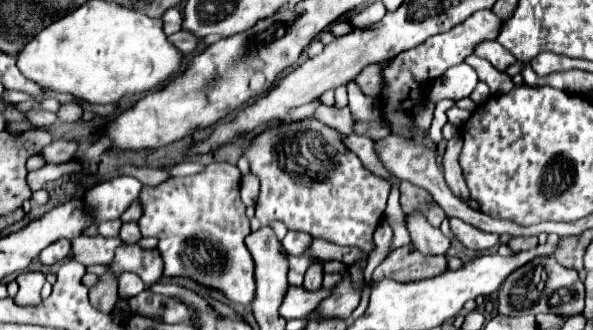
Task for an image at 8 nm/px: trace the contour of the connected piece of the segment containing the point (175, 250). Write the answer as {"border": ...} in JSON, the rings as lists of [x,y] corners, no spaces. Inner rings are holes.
{"border":[[[212,162],[202,172],[186,178],[168,178],[158,186],[142,186],[140,204],[142,218],[138,222],[144,238],[156,236],[158,250],[164,258],[164,276],[186,276],[206,288],[220,290],[228,300],[250,306],[256,298],[256,278],[252,254],[244,246],[244,238],[250,234],[250,222],[246,206],[240,202],[240,170],[228,162]]]}

